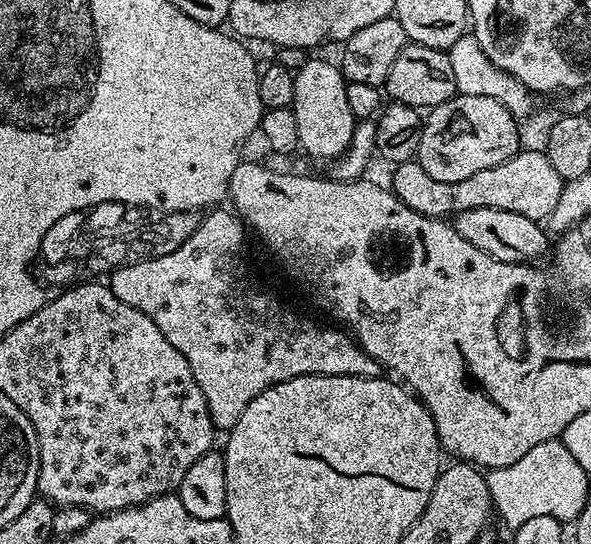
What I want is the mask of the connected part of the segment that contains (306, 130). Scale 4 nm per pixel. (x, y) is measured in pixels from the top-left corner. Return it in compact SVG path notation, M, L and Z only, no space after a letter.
M307 58L301 68L294 71L294 102L292 110L300 132L299 148L314 159L337 160L346 151L354 136L356 120L348 106L346 79L337 62Z

